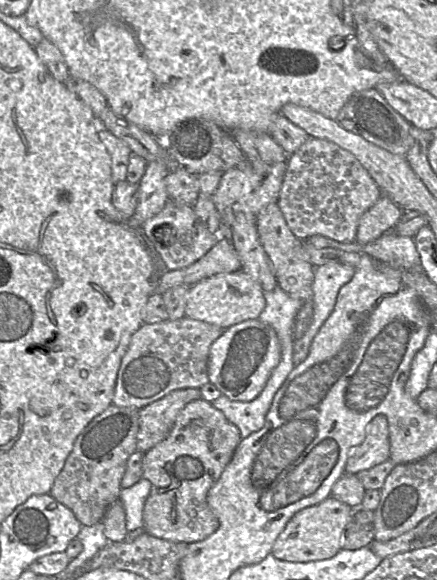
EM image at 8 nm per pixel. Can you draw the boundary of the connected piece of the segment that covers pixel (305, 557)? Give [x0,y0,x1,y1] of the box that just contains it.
[271,496,353,562]

